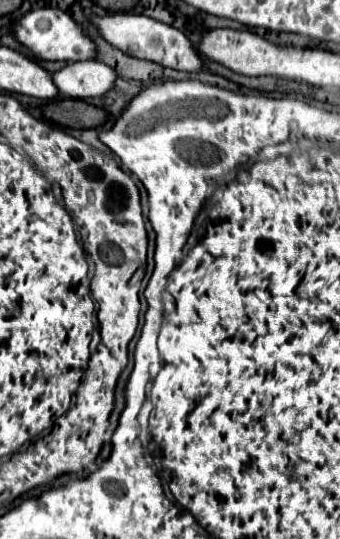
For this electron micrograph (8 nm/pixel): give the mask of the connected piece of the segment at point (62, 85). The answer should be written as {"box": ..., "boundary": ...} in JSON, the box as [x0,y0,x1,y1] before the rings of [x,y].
{"box":[51,59,115,99],"boundary":[[[91,59],[91,61],[67,63],[51,77],[61,97],[89,99],[89,97],[101,97],[111,89],[115,81],[115,71]]]}

